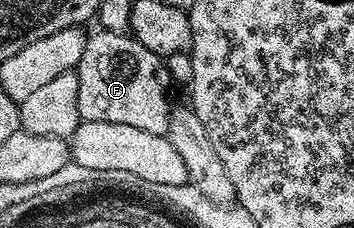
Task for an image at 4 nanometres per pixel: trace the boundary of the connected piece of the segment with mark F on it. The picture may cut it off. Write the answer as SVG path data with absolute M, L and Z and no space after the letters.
M95 30L95 33L92 31L87 37L85 54L81 54L77 71L77 106L80 121L117 122L121 126L137 126L137 130L166 136L173 107L172 101L167 101L167 88L172 87L171 75L167 72L166 63L157 54L153 54L153 50L145 50L141 42L120 32Z

